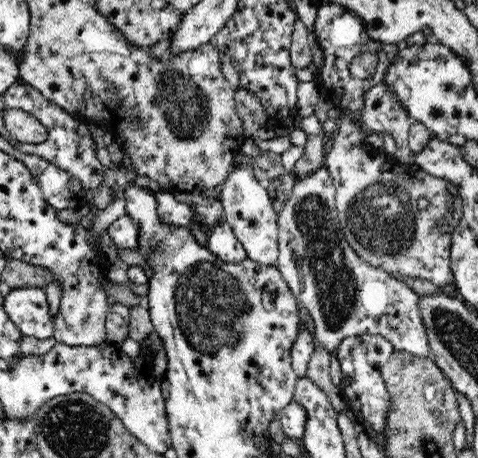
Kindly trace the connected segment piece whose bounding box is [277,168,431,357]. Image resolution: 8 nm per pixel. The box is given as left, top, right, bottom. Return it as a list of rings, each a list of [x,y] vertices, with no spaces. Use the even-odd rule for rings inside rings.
[[[325,168],[312,175],[297,178],[290,196],[277,213],[279,222],[278,270],[287,282],[291,293],[300,306],[308,310],[314,321],[314,338],[326,350],[333,351],[347,336],[379,334],[389,340],[395,350],[406,351],[420,357],[430,357],[428,339],[418,314],[419,294],[406,286],[402,280],[392,277],[382,268],[375,268],[360,259],[352,245],[346,241],[340,225],[335,188],[330,173]]]

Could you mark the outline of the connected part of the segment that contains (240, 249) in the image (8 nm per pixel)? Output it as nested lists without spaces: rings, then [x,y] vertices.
[[[224,218],[211,228],[205,245],[217,258],[225,262],[242,262],[248,259],[245,248]]]

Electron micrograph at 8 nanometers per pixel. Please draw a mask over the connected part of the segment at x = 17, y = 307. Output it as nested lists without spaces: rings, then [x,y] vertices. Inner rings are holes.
[[[44,287],[11,288],[3,297],[2,305],[23,336],[40,340],[53,336],[55,319],[52,319]]]

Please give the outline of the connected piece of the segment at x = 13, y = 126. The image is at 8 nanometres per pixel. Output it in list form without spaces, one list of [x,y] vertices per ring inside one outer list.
[[[6,110],[5,122],[10,135],[18,141],[42,144],[47,139],[46,128],[23,110]]]

